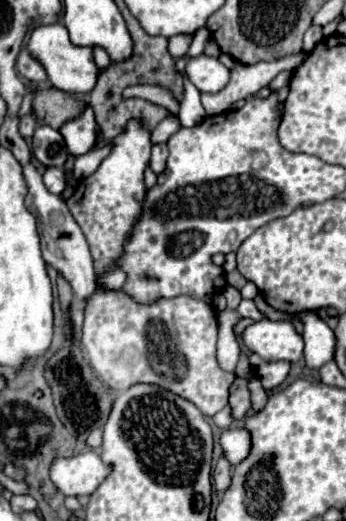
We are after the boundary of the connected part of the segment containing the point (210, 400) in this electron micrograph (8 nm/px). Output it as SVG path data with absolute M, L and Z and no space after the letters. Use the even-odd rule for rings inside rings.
M98 283L98 291L84 303L82 347L108 387L126 391L136 383L158 385L192 401L206 417L228 405L228 387L234 381L234 373L222 371L216 363L216 335L216 313L190 295L136 303L122 289L108 291Z

